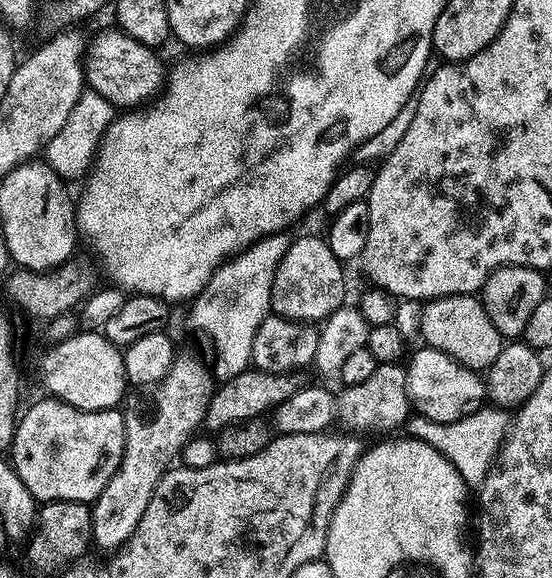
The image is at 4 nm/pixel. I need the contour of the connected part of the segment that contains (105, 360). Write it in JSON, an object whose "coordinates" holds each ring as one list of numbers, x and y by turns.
{"coordinates":[[82,331,69,336,46,352,43,377,54,398,82,411,109,411,124,402,129,391,123,351,99,331]]}

